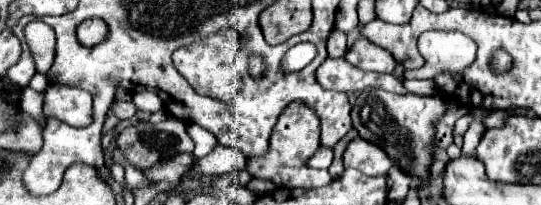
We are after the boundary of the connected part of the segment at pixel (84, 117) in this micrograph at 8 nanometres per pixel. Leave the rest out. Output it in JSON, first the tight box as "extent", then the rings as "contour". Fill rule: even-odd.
{"extent":[44,84,92,126],"contour":[[[48,84],[44,96],[44,118],[58,118],[70,126],[88,126],[92,120],[92,94],[62,84]]]}

